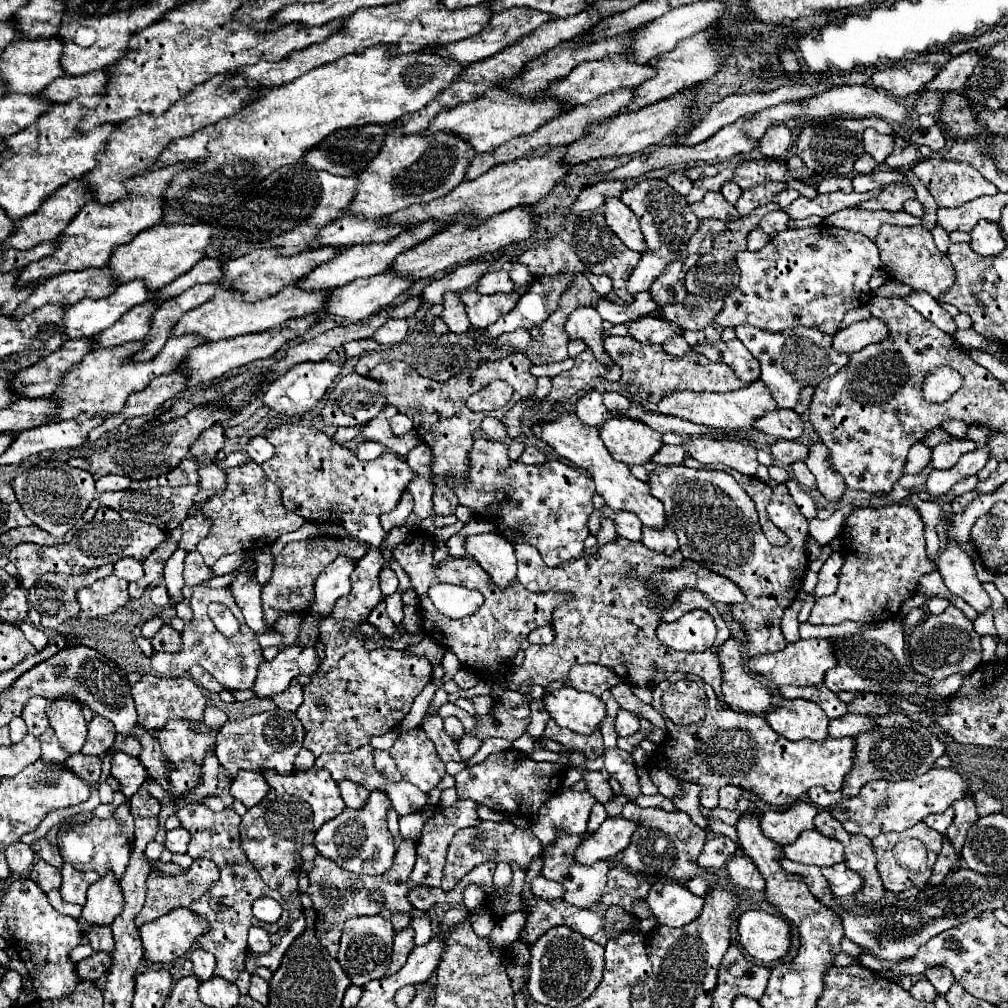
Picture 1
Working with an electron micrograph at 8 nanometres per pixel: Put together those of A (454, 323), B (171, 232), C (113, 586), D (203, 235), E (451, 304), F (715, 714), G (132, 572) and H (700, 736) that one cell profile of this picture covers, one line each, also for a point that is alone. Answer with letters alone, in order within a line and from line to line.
A E
B D
C
F H
G

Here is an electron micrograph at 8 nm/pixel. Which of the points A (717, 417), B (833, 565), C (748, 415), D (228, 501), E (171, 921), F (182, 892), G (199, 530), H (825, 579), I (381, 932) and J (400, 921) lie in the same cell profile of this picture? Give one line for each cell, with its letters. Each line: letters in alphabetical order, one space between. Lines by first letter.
A C
B H
D
E
F
G
I
J

